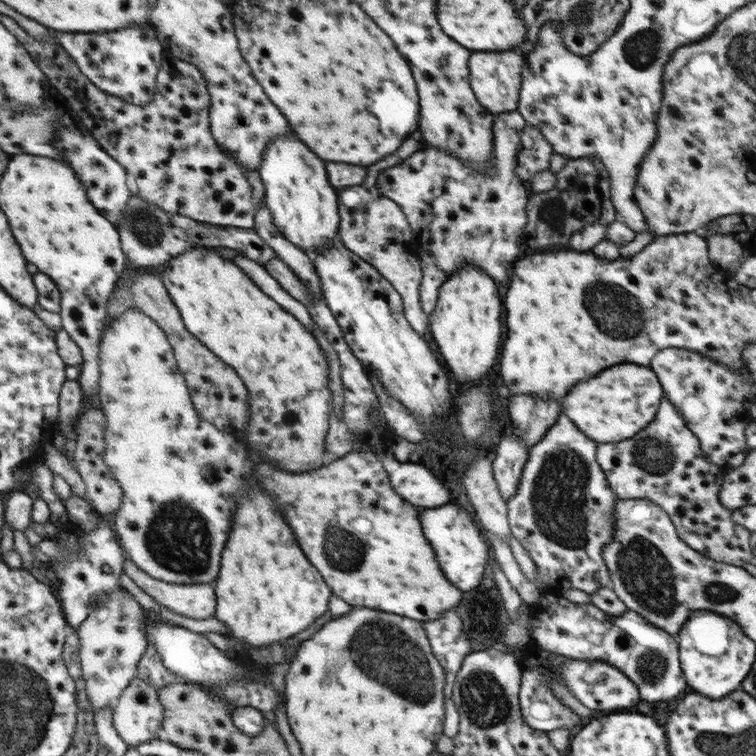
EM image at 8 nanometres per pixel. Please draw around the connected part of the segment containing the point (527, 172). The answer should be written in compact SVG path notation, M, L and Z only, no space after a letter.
M526 125L522 130L523 145L519 148L518 168L520 179L528 181L537 172L548 170L552 155L552 146L546 141L543 132L534 125Z

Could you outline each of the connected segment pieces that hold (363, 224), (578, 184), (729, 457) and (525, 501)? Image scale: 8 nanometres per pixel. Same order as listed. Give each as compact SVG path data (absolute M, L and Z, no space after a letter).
M415 132L415 134L412 134L412 138L408 138L408 142L404 142L404 150L402 148L398 150L400 154L392 154L392 158L386 156L384 162L376 162L376 166L368 168L368 176L360 186L356 186L354 190L343 191L344 226L341 242L348 250L376 267L376 270L385 279L388 279L388 282L392 283L392 286L403 297L403 309L408 322L416 331L422 334L428 328L428 316L426 316L426 311L420 308L420 280L423 280L422 266L421 262L414 260L414 256L412 256L412 244L410 244L410 240L412 240L411 223L402 214L404 206L396 204L392 201L393 199L384 195L376 186L376 178L378 178L380 170L404 164L410 158L410 154L420 150L420 140L422 140L420 132Z
M585 156L582 159L570 159L568 158L565 162L565 165L555 174L558 179L555 184L555 188L549 190L548 192L538 192L533 193L532 195L532 214L529 213L529 204L528 204L528 213L527 213L527 228L526 234L528 234L528 246L532 246L532 248L544 248L544 246L554 246L554 244L566 244L568 240L571 240L572 236L582 230L585 226L595 225L596 223L600 223L603 225L609 225L615 219L615 205L611 201L611 183L610 183L610 174L606 169L605 164L597 157L597 156Z
M676 348L657 353L650 368L658 376L667 398L679 408L687 426L699 437L703 454L723 471L742 465L748 454L744 428L747 428L746 420L750 420L746 406L750 402L744 400L744 396L752 396L748 382L755 388L752 374L740 375L710 357Z
M560 414L546 434L529 449L518 491L507 500L507 517L513 536L532 557L539 579L547 584L547 590L562 592L569 588L594 593L611 586L610 573L602 558L605 544L615 536L616 494L599 465L598 444L590 436L584 436L566 414Z

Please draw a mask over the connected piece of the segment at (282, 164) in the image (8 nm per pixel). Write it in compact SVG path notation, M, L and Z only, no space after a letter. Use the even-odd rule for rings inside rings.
M297 136L276 138L267 146L262 160L259 174L266 190L265 205L271 212L273 223L277 225L279 231L309 256L312 252L338 244L338 239L336 243L334 242L341 217L338 216L338 196L330 186L331 182L328 182L324 162L306 144L302 144Z

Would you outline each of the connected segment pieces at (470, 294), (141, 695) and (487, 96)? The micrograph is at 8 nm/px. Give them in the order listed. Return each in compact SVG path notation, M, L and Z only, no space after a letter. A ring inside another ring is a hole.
M464 263L458 272L447 275L431 316L431 331L432 341L440 350L440 358L448 365L452 378L456 378L455 382L476 382L498 362L502 350L500 318L502 300L491 275L472 263Z
M137 676L115 705L115 723L122 738L136 747L160 736L166 713L160 690Z
M512 50L490 52L490 54L474 52L469 62L470 86L486 111L496 115L518 109L519 93L522 92L523 65L526 64L524 55Z

